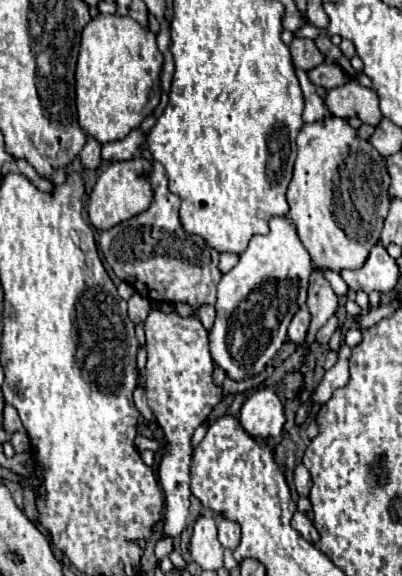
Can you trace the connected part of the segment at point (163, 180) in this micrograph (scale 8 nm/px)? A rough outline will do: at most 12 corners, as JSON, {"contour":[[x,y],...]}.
{"contour":[[161,163],[147,211],[101,233],[151,301],[215,305],[219,251],[181,227]]}

